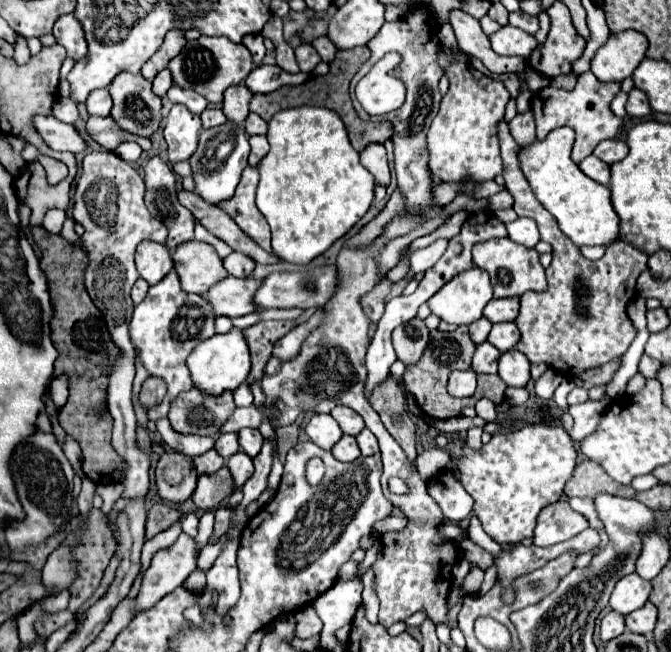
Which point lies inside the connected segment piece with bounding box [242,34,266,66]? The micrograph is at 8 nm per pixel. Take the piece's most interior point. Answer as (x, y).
(255, 43)

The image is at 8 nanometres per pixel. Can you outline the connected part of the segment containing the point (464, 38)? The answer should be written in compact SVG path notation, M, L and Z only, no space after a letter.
M454 10L450 12L450 24L456 32L458 38L458 48L474 58L478 58L490 72L494 74L506 74L506 72L522 72L528 62L524 58L506 58L496 54L490 48L488 36L482 32L478 18L462 12L462 10Z

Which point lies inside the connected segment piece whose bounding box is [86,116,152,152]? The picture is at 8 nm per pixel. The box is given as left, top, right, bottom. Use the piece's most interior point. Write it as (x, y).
(104, 131)

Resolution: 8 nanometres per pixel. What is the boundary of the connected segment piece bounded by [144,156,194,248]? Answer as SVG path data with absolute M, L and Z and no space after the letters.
M152 158L144 168L146 184L146 206L154 218L162 220L168 228L166 246L176 248L178 244L192 240L194 236L194 216L178 202L172 168L160 158Z

